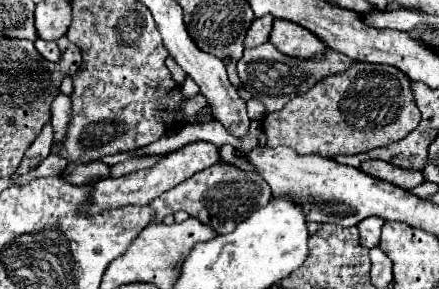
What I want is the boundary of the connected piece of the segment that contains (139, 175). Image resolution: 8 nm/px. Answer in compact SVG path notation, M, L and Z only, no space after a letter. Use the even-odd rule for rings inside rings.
M193 142L187 144L167 156L163 156L155 166L145 168L145 170L137 170L131 172L127 176L119 176L119 178L105 178L93 184L93 192L89 194L89 202L83 204L79 210L83 210L85 216L93 216L97 212L105 212L109 208L121 208L127 204L137 204L137 206L145 206L149 204L153 198L161 196L163 192L175 188L177 184L181 184L183 180L191 178L195 172L201 172L203 168L209 168L211 164L217 164L219 154L217 154L217 146L209 144L209 142Z

